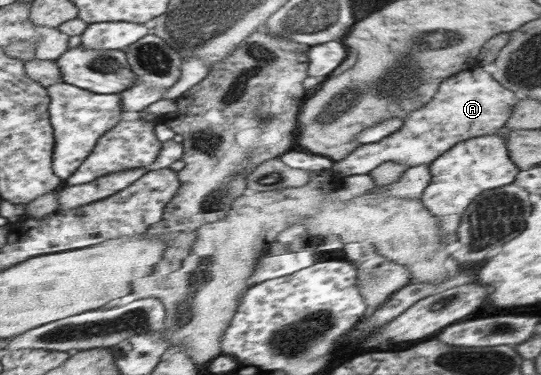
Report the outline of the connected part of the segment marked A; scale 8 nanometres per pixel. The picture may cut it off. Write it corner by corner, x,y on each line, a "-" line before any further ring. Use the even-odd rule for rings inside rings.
481,65
452,75
439,87
439,93
432,101
407,115
404,124
395,133
378,143
360,144
345,157
334,161
331,170
347,177
371,173
385,162
401,163
408,168
429,165
456,143
481,135
493,135
503,129
520,101
516,92
502,85

